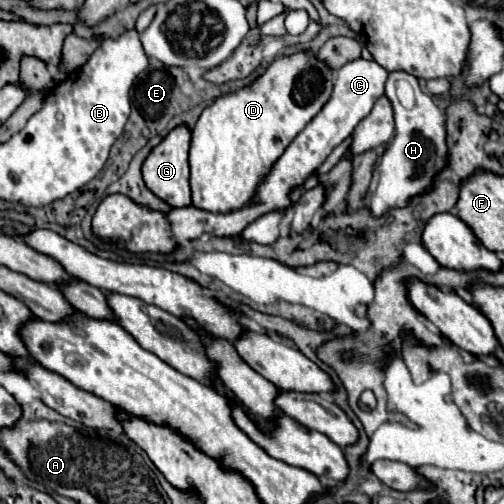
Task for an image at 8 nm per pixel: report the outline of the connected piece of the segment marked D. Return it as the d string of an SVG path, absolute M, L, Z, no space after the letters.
M298 50L290 56L276 58L250 86L242 86L228 94L222 94L214 100L212 106L204 108L198 122L194 124L190 146L192 204L208 212L226 212L246 206L246 202L256 192L256 184L266 176L270 166L282 156L286 146L322 110L322 106L332 96L334 72L336 70L320 62L314 52Z

